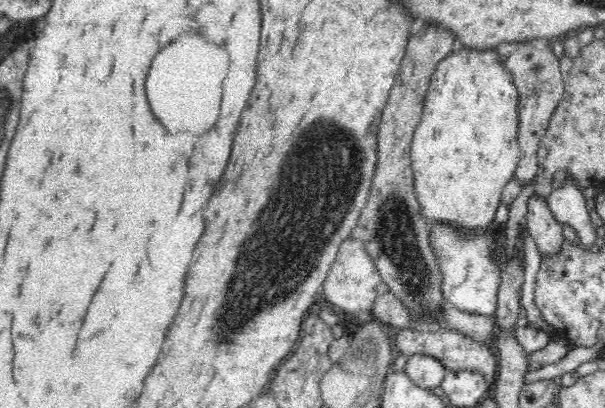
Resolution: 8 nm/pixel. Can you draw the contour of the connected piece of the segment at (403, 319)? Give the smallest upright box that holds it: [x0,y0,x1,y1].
[370,292,412,328]

